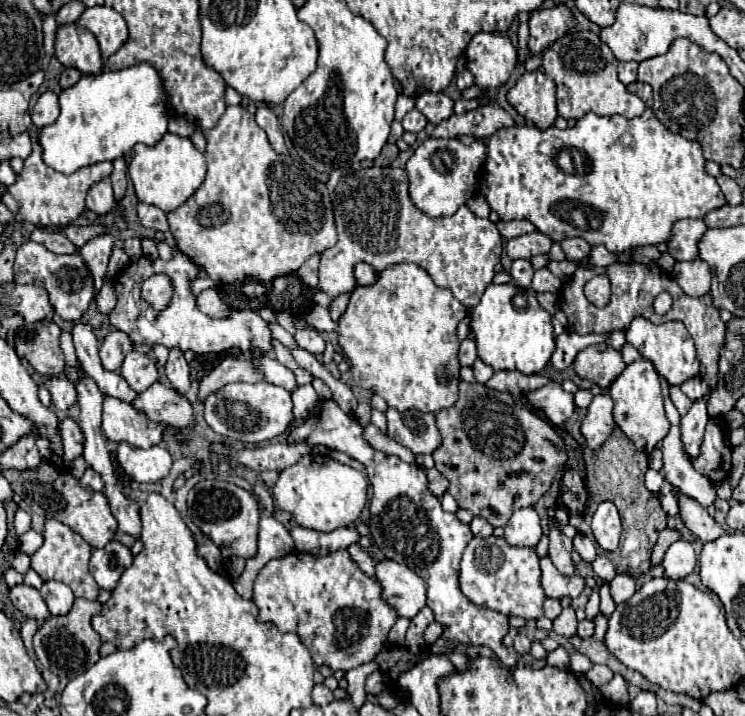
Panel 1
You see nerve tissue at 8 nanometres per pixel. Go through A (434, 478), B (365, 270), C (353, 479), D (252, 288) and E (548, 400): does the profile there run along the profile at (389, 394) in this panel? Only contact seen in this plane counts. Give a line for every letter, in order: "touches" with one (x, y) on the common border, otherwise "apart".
A: apart
B: touches (368, 283)
C: apart
D: apart
E: apart

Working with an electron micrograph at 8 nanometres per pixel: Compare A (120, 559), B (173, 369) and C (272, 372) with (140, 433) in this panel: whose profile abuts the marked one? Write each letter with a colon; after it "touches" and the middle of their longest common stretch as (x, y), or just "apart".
A: apart
B: apart
C: apart

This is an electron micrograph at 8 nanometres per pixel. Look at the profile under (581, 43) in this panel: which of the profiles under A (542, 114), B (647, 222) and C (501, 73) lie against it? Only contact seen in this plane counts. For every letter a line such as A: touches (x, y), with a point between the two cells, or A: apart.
A: touches (555, 88)
B: touches (613, 114)
C: apart

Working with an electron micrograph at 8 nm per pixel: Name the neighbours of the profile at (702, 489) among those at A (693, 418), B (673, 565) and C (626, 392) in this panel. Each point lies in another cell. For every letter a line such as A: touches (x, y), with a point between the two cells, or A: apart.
A: touches (681, 436)
B: apart
C: touches (667, 420)

